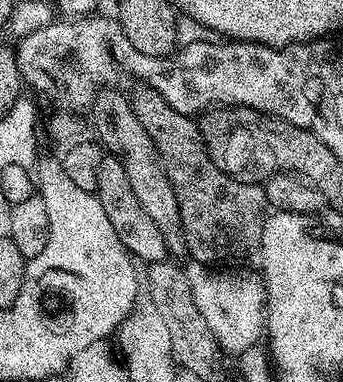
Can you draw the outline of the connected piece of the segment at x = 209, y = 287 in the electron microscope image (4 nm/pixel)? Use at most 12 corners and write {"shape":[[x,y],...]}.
{"shape":[[192,260],[192,300],[226,355],[265,332],[264,279]]}

